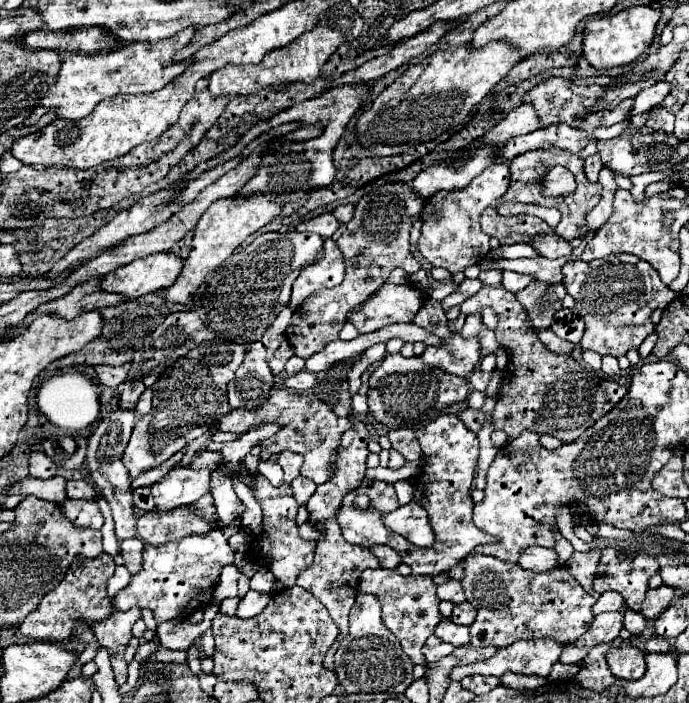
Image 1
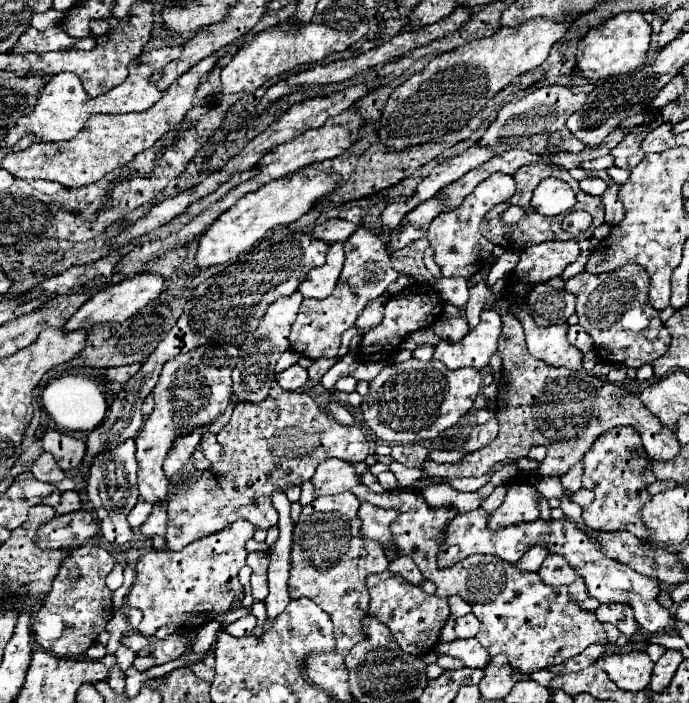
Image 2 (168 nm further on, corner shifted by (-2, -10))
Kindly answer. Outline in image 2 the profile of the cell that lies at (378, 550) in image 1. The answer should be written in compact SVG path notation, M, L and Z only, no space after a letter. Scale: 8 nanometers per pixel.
M397 557L395 561L389 563L389 569L393 573L399 573L401 577L405 577L409 583L415 583L415 585L421 585L425 579L419 571L419 567L409 559L409 557Z

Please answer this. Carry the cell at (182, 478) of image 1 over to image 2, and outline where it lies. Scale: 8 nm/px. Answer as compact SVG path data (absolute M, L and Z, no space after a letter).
M169 493L169 497L165 499L165 503L159 503L159 505L153 505L153 511L151 515L147 517L147 521L141 525L141 533L151 539L155 535L165 535L167 531L167 501L171 499L173 493Z

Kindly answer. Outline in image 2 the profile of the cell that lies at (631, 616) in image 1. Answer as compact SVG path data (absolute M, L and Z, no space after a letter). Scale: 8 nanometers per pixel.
M605 603L600 604L599 609L595 611L597 619L601 623L611 623L627 637L631 637L637 631L637 621L633 617L633 611L627 604Z

